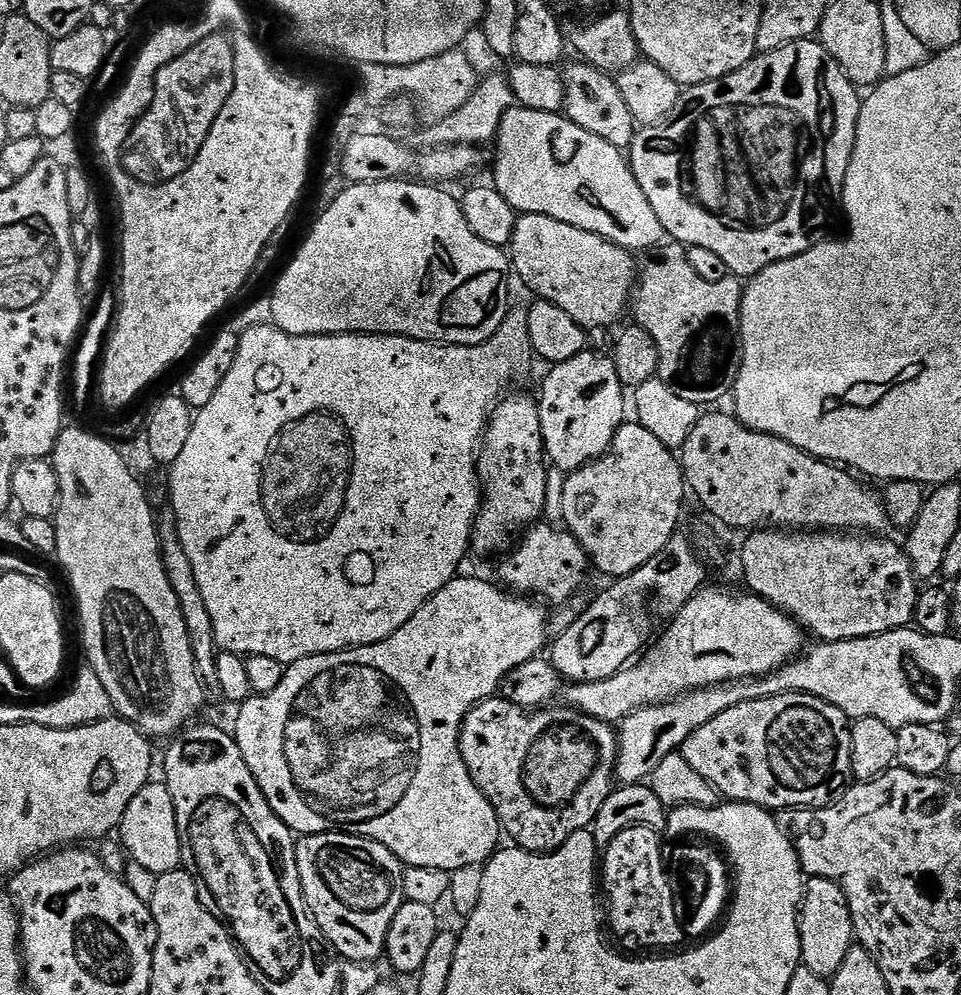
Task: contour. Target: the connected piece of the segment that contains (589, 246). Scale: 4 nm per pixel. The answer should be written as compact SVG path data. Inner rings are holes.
M526 213L521 215L514 226L514 234L512 235L512 243L510 245L510 264L520 275L520 280L533 292L533 297L545 300L546 302L554 302L554 306L562 306L562 310L566 310L566 314L570 314L570 318L574 318L574 322L578 322L585 330L593 330L592 328L608 328L623 312L627 313L630 308L630 297L633 295L634 289L638 283L638 267L632 261L633 253L624 249L620 245L612 244L604 237L598 234L590 233L589 230L582 230L577 226L567 225L566 222L560 222L557 218L547 217L546 214Z

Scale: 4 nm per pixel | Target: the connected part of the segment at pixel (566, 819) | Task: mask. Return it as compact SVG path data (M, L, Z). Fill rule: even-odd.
M499 698L475 704L460 731L460 753L470 778L494 806L501 829L513 845L525 852L546 853L560 848L570 834L591 829L602 802L614 791L618 732L607 720L587 716L567 706L543 710L519 708Z

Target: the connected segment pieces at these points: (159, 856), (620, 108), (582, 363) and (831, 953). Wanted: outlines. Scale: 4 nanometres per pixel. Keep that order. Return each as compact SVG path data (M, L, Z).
M150 782L142 790L138 790L138 794L134 794L134 802L130 802L120 823L118 840L131 863L146 866L146 870L153 872L156 877L175 872L181 867L180 835L174 814L174 798L167 784Z
M575 62L566 70L563 69L565 113L576 125L600 136L621 150L631 147L636 133L636 123L625 101L618 90L615 79L606 72L583 62Z
M592 351L551 365L538 391L544 455L553 469L561 468L564 474L600 459L611 448L614 434L626 420L626 389L620 384L611 355Z
M813 876L804 885L804 900L800 903L800 962L803 967L814 970L814 974L830 978L838 974L842 962L846 962L846 954L854 947L854 922L850 914L850 906L843 888L839 888L830 878Z

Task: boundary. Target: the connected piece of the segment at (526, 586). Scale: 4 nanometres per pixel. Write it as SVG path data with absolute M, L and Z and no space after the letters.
M544 523L533 524L519 543L499 561L499 579L503 587L513 593L549 596L555 602L564 602L569 599L567 596L571 594L572 587L582 583L584 575L590 572L590 561L571 532L563 527L555 528L552 524Z

